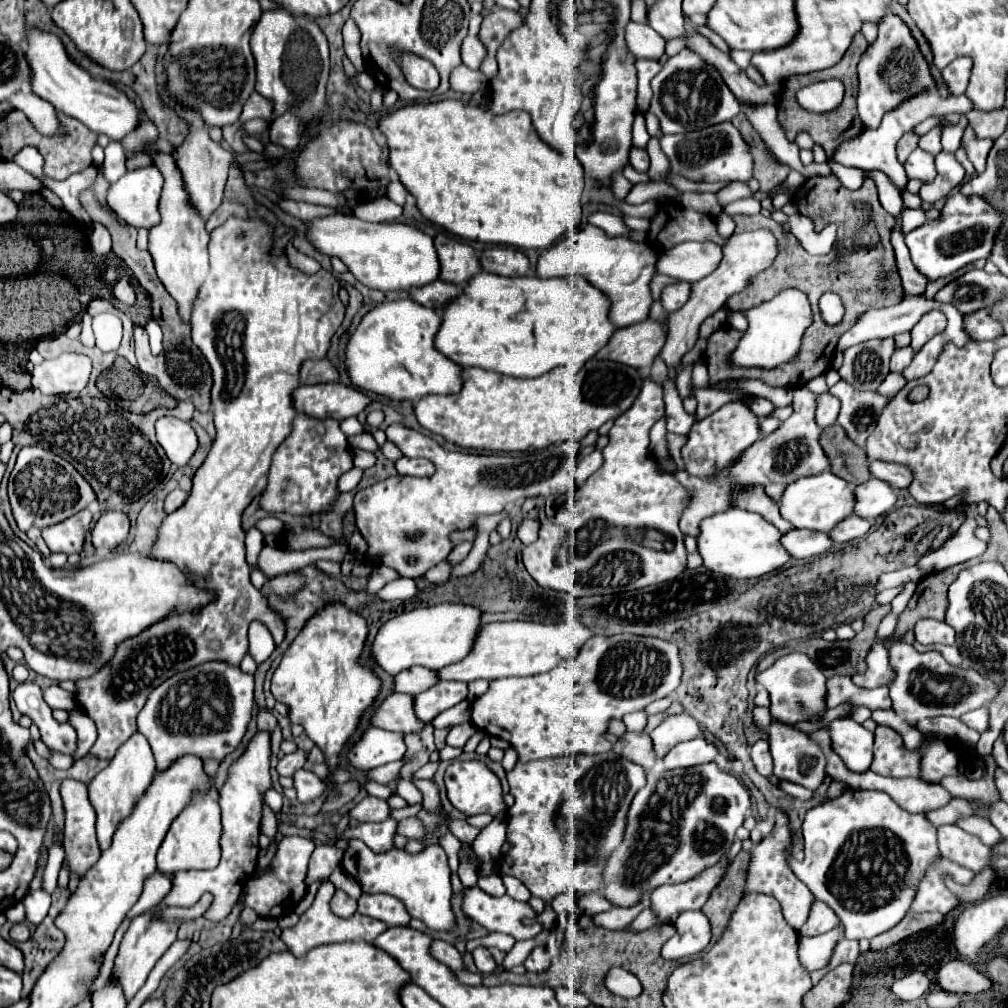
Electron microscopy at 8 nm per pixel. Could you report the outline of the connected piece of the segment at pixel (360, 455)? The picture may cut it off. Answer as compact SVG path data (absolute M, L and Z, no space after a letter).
M353 449L353 463L355 467L361 467L361 469L371 469L375 465L375 455L369 453L369 451L361 451L361 449Z

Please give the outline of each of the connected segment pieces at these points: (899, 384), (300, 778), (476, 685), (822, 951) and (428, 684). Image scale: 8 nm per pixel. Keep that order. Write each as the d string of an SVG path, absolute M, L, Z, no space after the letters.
M890 372L879 386L879 393L883 393L883 395L895 395L897 391L901 391L905 387L905 383L907 383L907 379L902 375Z
M301 769L293 775L293 787L297 791L297 801L299 803L313 801L313 799L321 797L323 791L325 791L325 783L315 773L305 771L305 769Z
M485 679L471 681L471 683L469 683L469 699L471 699L471 701L477 699L477 697L483 695L487 689L489 689L489 681L485 681Z
M837 927L837 929L829 931L827 935L823 935L823 943L819 943L822 935L815 937L802 935L799 937L799 951L801 948L799 960L803 961L803 965L807 967L807 971L821 969L821 967L825 967L825 965L829 963L831 953L833 953L833 947L835 947L835 943L837 943L839 937L841 937L841 931L843 931L843 927Z
M411 667L409 671L401 671L399 675L395 675L395 691L419 695L437 685L437 681L441 681L437 671L425 667Z

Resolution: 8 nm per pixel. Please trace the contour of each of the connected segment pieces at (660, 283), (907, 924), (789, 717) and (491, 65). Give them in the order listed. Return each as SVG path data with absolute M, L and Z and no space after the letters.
M656 273L653 276L653 279L651 281L651 294L653 295L653 298L660 299L661 292L663 288L668 285L672 284L675 280L671 277Z
M929 911L929 913L907 913L905 919L901 919L895 927L891 927L889 931L873 937L869 943L871 943L871 949L877 951L877 949L887 949L889 945L893 943L899 943L901 939L913 935L913 933L919 933L923 929L931 929L931 927L937 927L939 923L943 921L943 915L937 913L937 911Z
M789 653L775 661L773 667L757 673L757 683L763 685L769 691L771 697L771 717L781 719L783 723L801 723L801 721L813 721L821 711L825 711L825 681L827 677L823 671L805 655L805 653Z
M495 7L491 13L487 13L483 17L481 29L479 29L479 41L485 45L487 55L479 69L485 73L487 79L491 79L497 73L497 61L495 61L497 45L503 43L505 35L509 31L513 31L513 27L519 27L521 19L523 17L517 11L509 11L509 9L501 9L501 7Z

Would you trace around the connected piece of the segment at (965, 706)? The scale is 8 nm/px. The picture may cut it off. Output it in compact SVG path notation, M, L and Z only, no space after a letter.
M893 639L889 643L889 663L891 671L895 673L889 687L889 697L893 701L891 709L907 721L911 727L915 727L921 719L931 717L961 717L973 709L987 707L1003 687L1003 683L993 683L991 679L985 679L975 669L967 667L955 667L943 659L939 651L927 651L917 653L909 643L901 639Z

